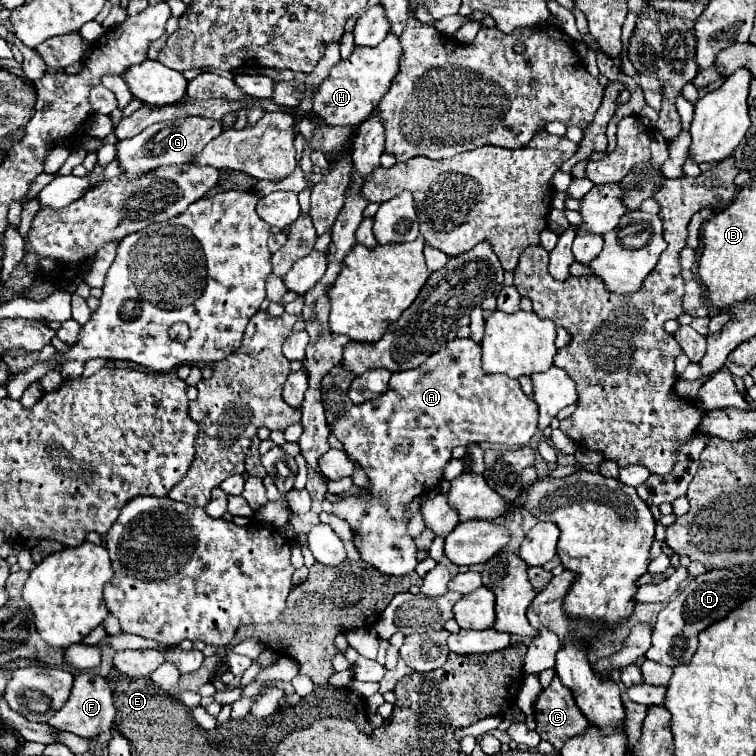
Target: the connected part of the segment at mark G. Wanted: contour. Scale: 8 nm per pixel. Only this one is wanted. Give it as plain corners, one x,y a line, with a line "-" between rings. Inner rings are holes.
185,117
185,119
175,119
175,121
161,121
155,125
149,125
143,133
123,139
117,143
117,159
123,167
123,173
127,177
135,177
141,173
147,173
149,169
157,169
163,165
173,165
173,163
191,163
203,147
219,137
223,131
219,119
205,119
205,117

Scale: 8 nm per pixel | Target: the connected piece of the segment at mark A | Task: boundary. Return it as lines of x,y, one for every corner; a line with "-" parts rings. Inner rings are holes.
453,339
449,341
449,345
445,345
443,349
439,349
437,353
433,353
423,365
415,367
415,369
409,369
409,371
395,371
391,375
391,381
389,381
389,389
379,395
377,399
371,399
371,401
365,401
365,403
359,403
359,405
353,405
349,411
345,411
343,417
339,417
337,421
333,421
329,427
331,427
331,433
343,443
343,449
349,453
349,457
353,457
353,461
357,461
361,465
361,469
365,469
365,475
369,477
371,485
369,485
369,493
371,497
345,497
343,501
337,501
333,503
333,513
339,515
341,519
345,519
357,533
357,549
361,551
361,557
363,561
367,563
375,563
377,567
377,557
397,557
393,565
397,565
395,569
401,569
403,565
407,567
405,571
415,571
415,567
418,565
417,549
415,549
415,543
413,539
405,533
405,525
407,525
407,519
405,519
405,507
409,505
409,501
413,501
415,497
419,495
425,495
429,491
433,491
433,487
437,487
441,483
441,477
443,477
443,465
451,459
451,449
457,447
457,445
465,445
465,443
483,443
483,441
489,441
489,443
505,443
505,445
525,445
537,431
537,419
539,419
539,411
537,411
537,403
527,397
519,385
517,379
511,379
511,377
505,377
505,375
493,375
493,373
485,373
481,369
481,347
473,341
473,339

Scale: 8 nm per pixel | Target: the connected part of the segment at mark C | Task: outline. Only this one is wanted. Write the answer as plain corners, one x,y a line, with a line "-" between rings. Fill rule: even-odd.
557,675
537,697
533,711
537,733
541,739
553,743
555,751
559,751
569,737
575,737
589,727
589,719
585,719
583,711
577,707
571,689
565,687

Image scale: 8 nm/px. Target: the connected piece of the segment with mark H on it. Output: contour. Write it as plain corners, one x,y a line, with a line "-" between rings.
387,33
387,37
377,47
355,47
351,57
345,61
339,61
329,77
321,83
317,93
313,93
313,113
321,121
329,125
349,125
357,127
369,113
375,111
381,97
387,93
393,77
399,71
399,59
401,59
401,43
399,35

